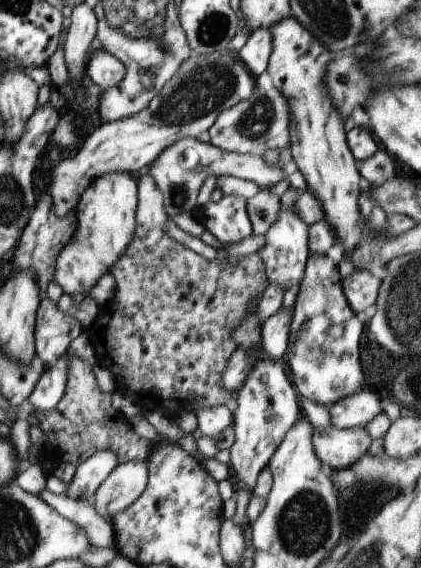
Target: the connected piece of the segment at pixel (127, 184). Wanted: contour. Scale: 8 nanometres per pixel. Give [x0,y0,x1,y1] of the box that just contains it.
[54,170,138,296]

